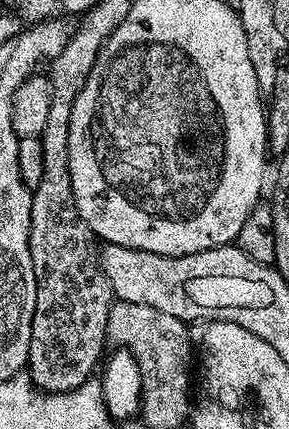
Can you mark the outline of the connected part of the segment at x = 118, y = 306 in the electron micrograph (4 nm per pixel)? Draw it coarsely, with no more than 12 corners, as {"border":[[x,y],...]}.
{"border":[[114,301],[106,339],[139,364],[141,406],[185,406],[190,327]]}

